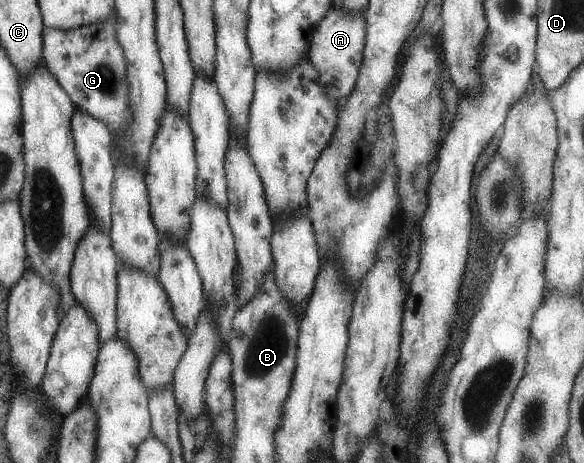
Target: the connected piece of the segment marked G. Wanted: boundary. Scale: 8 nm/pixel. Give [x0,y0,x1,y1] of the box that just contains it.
[42,18,131,139]

